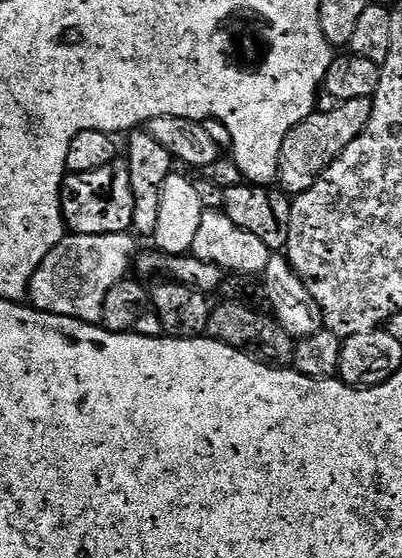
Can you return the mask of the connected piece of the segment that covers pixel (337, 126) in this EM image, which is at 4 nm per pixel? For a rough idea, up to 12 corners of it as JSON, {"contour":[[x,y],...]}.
{"contour":[[371,99],[317,110],[282,141],[278,187],[302,194],[366,129]]}

